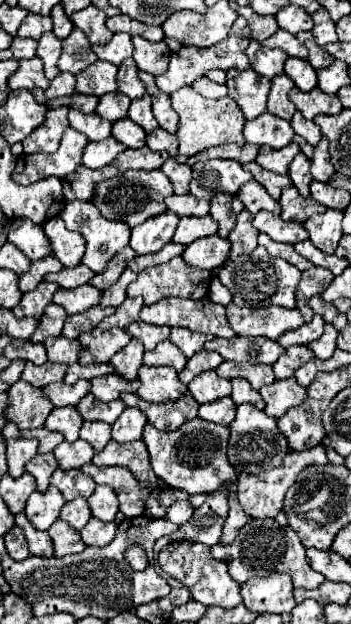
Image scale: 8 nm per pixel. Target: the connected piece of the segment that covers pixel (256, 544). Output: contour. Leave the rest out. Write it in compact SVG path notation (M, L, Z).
M266 518L266 520L254 520L238 532L234 544L230 546L212 546L212 556L220 562L224 562L230 570L230 576L244 584L252 576L268 576L272 572L284 572L290 574L294 580L294 586L298 588L318 588L326 578L318 572L314 572L306 560L306 548L298 540L298 534L290 526L278 526L276 520Z

